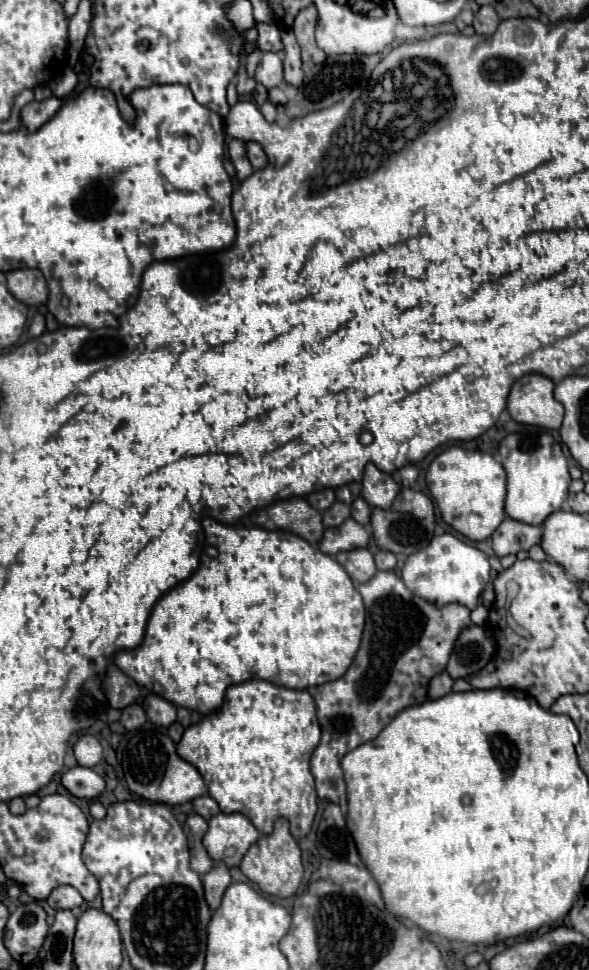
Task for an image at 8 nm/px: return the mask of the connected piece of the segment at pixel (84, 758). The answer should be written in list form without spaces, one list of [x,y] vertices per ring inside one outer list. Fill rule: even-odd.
[[[81,736],[81,740],[75,744],[75,758],[81,766],[93,768],[103,760],[103,748],[95,736]]]

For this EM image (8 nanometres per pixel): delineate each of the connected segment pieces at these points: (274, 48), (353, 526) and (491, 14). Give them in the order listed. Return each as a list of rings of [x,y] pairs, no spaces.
[[[259,24],[259,48],[271,50],[271,52],[281,52],[283,50],[283,40],[281,40],[281,30],[275,24]]]
[[[347,518],[345,524],[339,528],[327,528],[325,536],[321,540],[321,550],[325,554],[337,554],[343,550],[355,550],[355,548],[365,548],[369,542],[367,530],[357,524],[353,518]]]
[[[481,6],[479,12],[475,14],[475,20],[473,20],[473,26],[475,26],[475,32],[477,34],[483,34],[483,36],[489,36],[497,30],[497,24],[499,24],[499,16],[497,12],[491,8],[491,6]]]

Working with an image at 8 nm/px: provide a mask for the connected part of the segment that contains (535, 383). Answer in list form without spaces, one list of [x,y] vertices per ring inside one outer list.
[[[523,376],[513,384],[507,398],[507,412],[519,424],[559,430],[563,408],[553,398],[553,382],[545,376]]]

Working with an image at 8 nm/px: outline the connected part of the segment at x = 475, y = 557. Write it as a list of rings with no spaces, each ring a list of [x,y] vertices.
[[[441,534],[435,536],[425,550],[407,558],[403,566],[403,580],[413,594],[421,596],[437,608],[447,604],[461,604],[473,610],[479,606],[479,596],[489,582],[489,572],[491,568],[487,556],[481,550],[461,542],[453,534]]]

